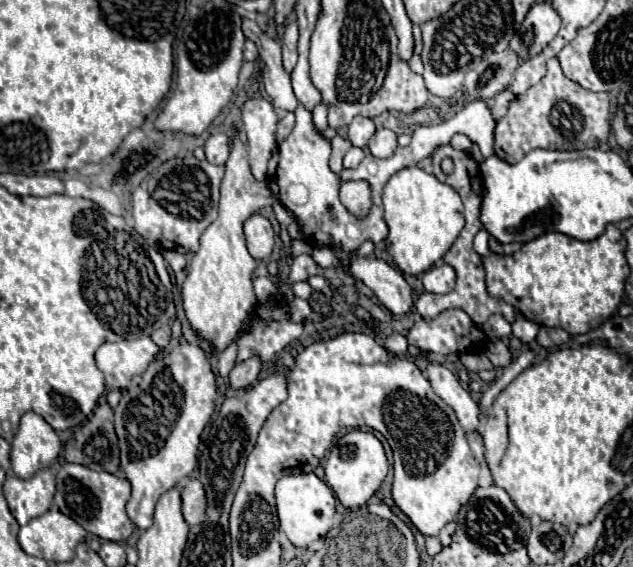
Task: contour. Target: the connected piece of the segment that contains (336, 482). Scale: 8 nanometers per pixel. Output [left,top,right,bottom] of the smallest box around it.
[324,431,388,509]

